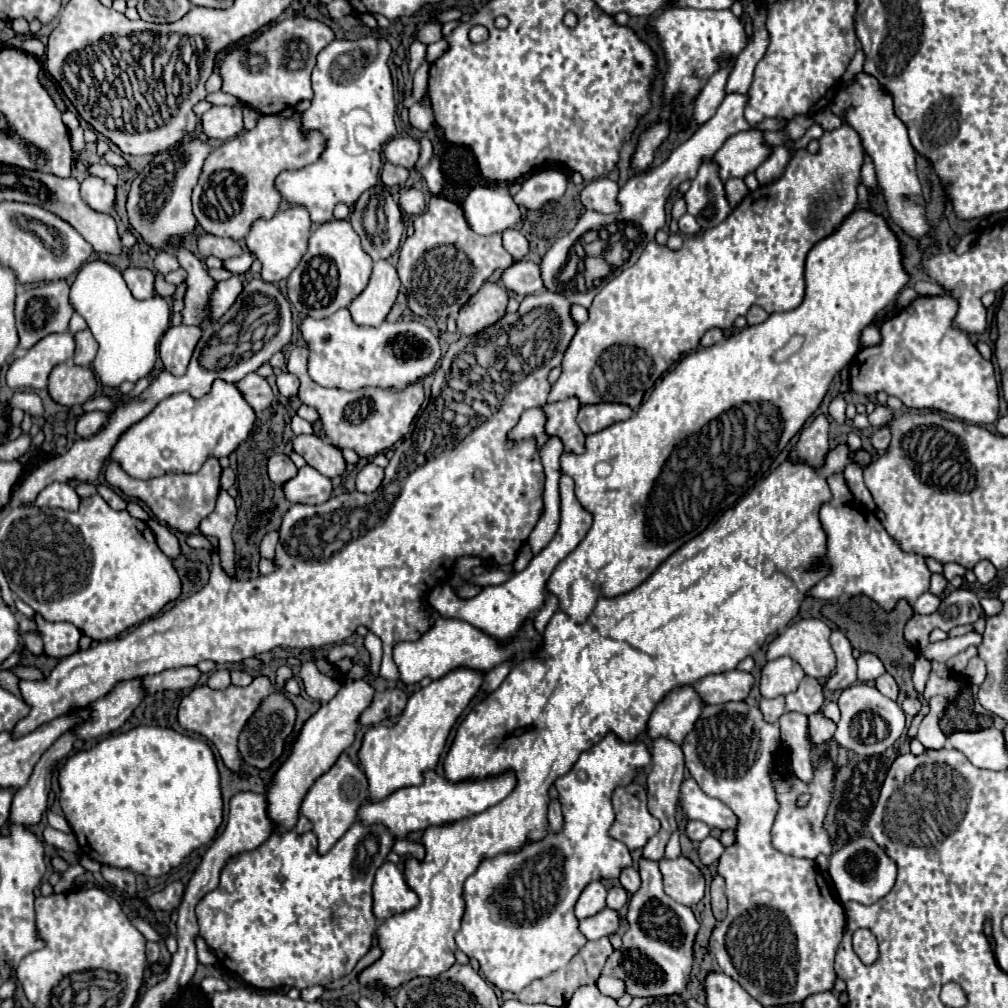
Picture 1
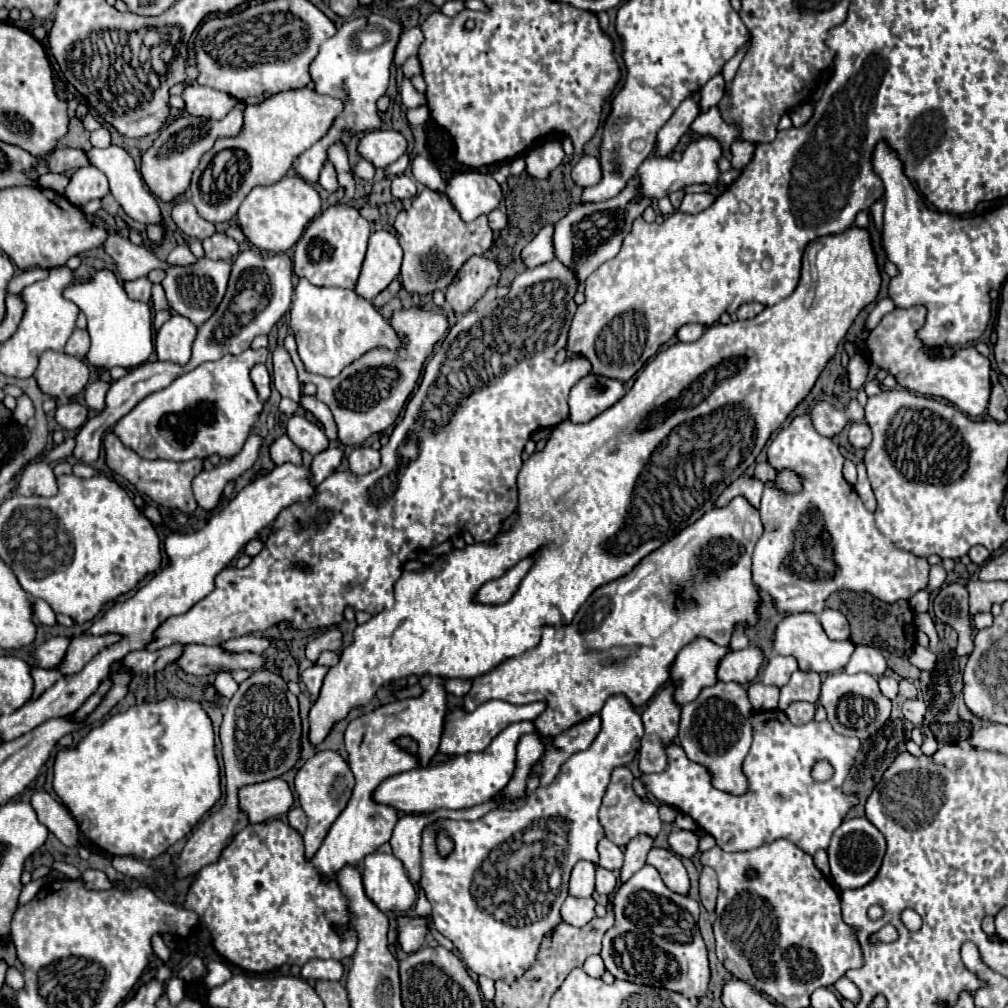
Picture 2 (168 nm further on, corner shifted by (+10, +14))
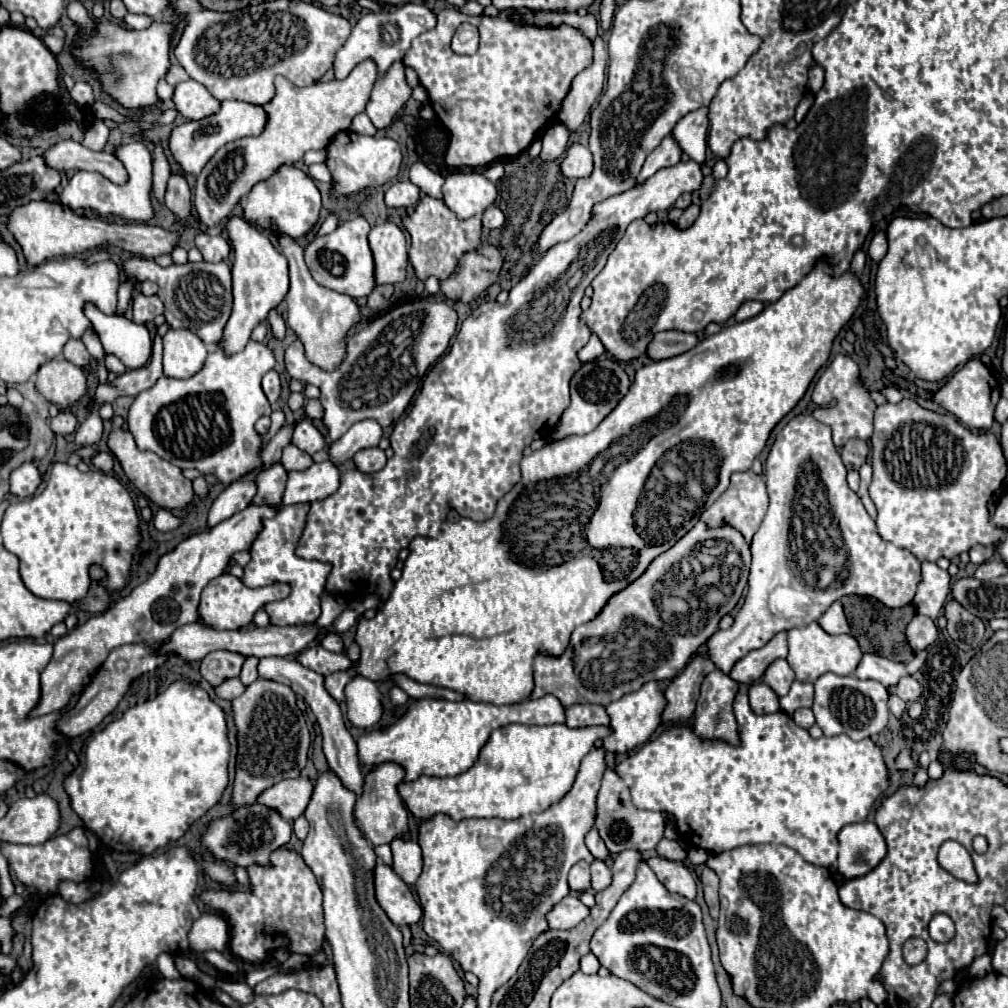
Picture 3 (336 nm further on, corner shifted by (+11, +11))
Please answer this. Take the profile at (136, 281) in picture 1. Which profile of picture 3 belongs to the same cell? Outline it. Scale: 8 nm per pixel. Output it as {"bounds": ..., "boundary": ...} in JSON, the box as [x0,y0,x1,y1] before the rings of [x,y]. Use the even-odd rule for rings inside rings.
{"bounds":[133,291,163,323],"boundary":[[[135,291],[133,295],[133,321],[137,323],[147,323],[153,321],[155,315],[163,313],[163,303],[157,295],[143,295],[141,291]]]}

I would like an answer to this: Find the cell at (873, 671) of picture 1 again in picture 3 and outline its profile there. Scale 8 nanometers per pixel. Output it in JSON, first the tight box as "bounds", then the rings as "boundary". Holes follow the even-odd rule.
{"bounds":[853,650,927,687],"boundary":[[[923,650],[906,665],[905,663],[893,663],[875,653],[865,653],[853,675],[859,679],[875,679],[875,681],[883,683],[885,687],[893,687],[899,683],[901,677],[913,675],[921,669],[925,665],[927,657],[927,650]]]}

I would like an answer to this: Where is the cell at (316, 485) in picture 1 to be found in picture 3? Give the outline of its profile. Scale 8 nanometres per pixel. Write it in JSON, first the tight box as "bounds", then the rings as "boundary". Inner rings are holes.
{"bounds":[327,419,383,465],"boundary":[[[373,419],[359,421],[341,439],[337,439],[329,445],[329,449],[327,449],[329,461],[333,465],[341,465],[347,459],[351,459],[357,451],[367,449],[367,447],[377,447],[381,441],[381,435],[383,435],[383,429],[377,421],[373,421]]]}

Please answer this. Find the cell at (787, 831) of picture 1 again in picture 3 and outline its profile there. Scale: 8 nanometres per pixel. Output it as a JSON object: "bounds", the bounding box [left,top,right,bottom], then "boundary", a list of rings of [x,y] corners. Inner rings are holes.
{"bounds":[615,693,889,867],"boundary":[[[743,693],[735,697],[735,717],[741,747],[731,747],[723,741],[701,741],[689,727],[673,725],[621,761],[615,771],[627,783],[633,803],[639,809],[675,815],[679,835],[709,853],[743,845],[777,843],[793,847],[807,863],[821,867],[835,863],[839,851],[837,831],[843,825],[863,821],[873,801],[889,785],[881,749],[871,739],[851,741],[845,735],[813,739],[807,729],[797,727],[783,711],[771,715],[753,713]]]}

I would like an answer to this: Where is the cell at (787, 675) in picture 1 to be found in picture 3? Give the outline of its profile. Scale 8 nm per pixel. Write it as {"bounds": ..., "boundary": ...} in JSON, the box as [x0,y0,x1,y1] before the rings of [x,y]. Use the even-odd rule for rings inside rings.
{"bounds":[763,659,795,697],"boundary":[[[785,659],[773,661],[763,675],[763,683],[767,683],[779,697],[789,693],[789,687],[793,681],[795,681],[795,673]]]}

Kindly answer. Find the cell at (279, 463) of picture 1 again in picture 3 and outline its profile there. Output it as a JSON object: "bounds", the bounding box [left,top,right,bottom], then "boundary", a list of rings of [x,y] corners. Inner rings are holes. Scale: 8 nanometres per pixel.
{"bounds":[281,443,313,471],"boundary":[[[289,443],[285,449],[283,449],[283,457],[281,457],[281,465],[287,469],[287,471],[303,471],[307,469],[309,465],[313,465],[313,459],[297,449],[293,443]]]}

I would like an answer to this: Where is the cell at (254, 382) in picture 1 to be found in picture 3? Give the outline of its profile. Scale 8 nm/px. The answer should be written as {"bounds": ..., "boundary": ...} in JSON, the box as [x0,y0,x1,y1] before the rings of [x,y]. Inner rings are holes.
{"bounds":[263,369,281,403],"boundary":[[[271,369],[271,371],[265,373],[265,377],[263,377],[263,391],[265,391],[265,395],[267,395],[267,399],[269,399],[271,403],[277,401],[279,393],[281,393],[281,383],[279,383],[277,371]]]}

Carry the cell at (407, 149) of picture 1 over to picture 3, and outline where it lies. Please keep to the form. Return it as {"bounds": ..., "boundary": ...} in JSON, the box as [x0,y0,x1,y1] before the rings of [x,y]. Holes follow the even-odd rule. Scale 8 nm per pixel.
{"bounds":[327,131,401,195],"boundary":[[[341,131],[329,143],[327,149],[329,149],[327,167],[331,169],[333,175],[335,195],[351,195],[351,193],[359,193],[361,189],[381,187],[389,179],[393,179],[401,167],[399,143],[389,137],[365,137],[353,131]]]}

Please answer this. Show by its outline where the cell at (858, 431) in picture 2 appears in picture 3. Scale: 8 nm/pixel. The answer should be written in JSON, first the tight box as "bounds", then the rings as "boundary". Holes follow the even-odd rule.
{"bounds":[841,439,869,469],"boundary":[[[849,439],[845,445],[843,445],[843,451],[841,451],[841,457],[843,457],[843,463],[847,469],[859,469],[865,461],[867,461],[867,455],[869,455],[869,443],[863,441],[863,439]]]}

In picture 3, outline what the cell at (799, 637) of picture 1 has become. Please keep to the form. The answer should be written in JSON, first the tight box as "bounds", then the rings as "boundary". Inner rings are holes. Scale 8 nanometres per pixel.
{"bounds":[787,623,863,683],"boundary":[[[817,623],[799,627],[799,629],[791,629],[787,633],[787,641],[789,641],[787,663],[791,665],[791,669],[795,671],[799,681],[809,681],[809,683],[815,683],[821,675],[825,675],[829,671],[837,673],[837,675],[851,675],[853,669],[857,667],[857,661],[863,655],[857,641],[851,635],[833,637],[833,635],[825,633]]]}

